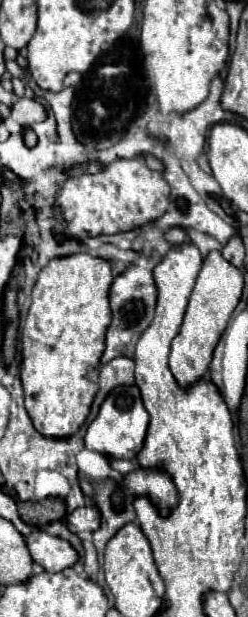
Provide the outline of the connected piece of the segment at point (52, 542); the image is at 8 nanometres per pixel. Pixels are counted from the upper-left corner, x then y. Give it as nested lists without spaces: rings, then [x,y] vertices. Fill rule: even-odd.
[[[36,531],[24,537],[26,549],[30,553],[30,559],[34,565],[48,573],[58,573],[74,565],[78,559],[76,551],[62,539],[50,537],[44,531]]]

